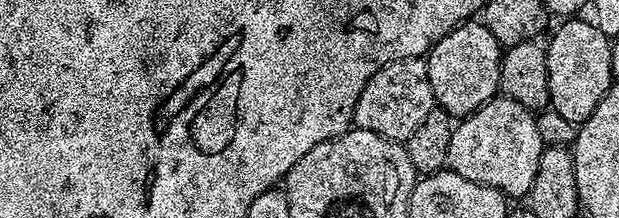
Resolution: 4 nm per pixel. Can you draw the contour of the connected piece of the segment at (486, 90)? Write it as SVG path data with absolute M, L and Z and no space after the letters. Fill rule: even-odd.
M472 18L463 24L457 24L455 30L446 34L428 53L428 77L430 90L434 90L437 105L445 108L454 118L463 118L474 114L486 102L490 102L500 92L500 57L502 46L490 34L490 30L479 19Z

